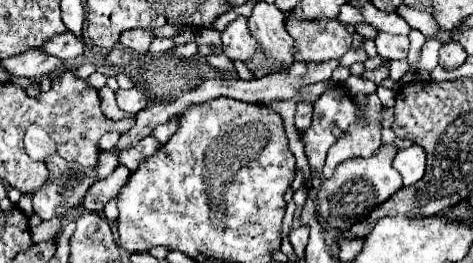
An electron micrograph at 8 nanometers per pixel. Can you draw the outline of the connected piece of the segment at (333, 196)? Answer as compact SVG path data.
M382 144L372 158L350 158L336 166L332 178L324 180L318 190L318 214L324 224L336 230L348 230L352 224L364 220L376 206L386 202L396 190L402 188L400 174L392 168L392 160L398 148L394 144Z

